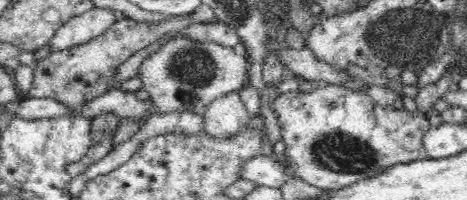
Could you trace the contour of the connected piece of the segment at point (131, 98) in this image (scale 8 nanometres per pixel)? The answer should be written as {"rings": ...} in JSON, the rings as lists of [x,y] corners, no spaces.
{"rings":[[[124,89],[110,90],[108,94],[94,98],[84,106],[80,112],[81,117],[93,120],[97,116],[113,112],[118,118],[140,118],[149,107],[149,99],[146,101],[136,98],[134,91],[124,91]]]}

